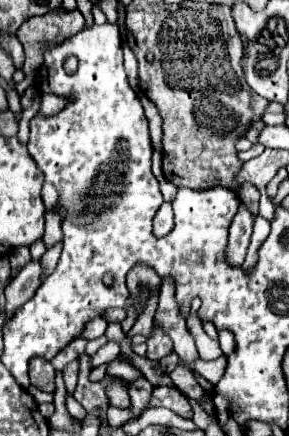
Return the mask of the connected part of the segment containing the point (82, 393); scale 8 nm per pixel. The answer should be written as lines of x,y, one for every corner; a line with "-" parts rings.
82,354
78,360
80,360
80,376
78,376
78,386
72,396
84,406
86,412
94,408
102,408
106,412
106,408
110,406
106,400
106,384
110,384
114,378
90,382
90,358

